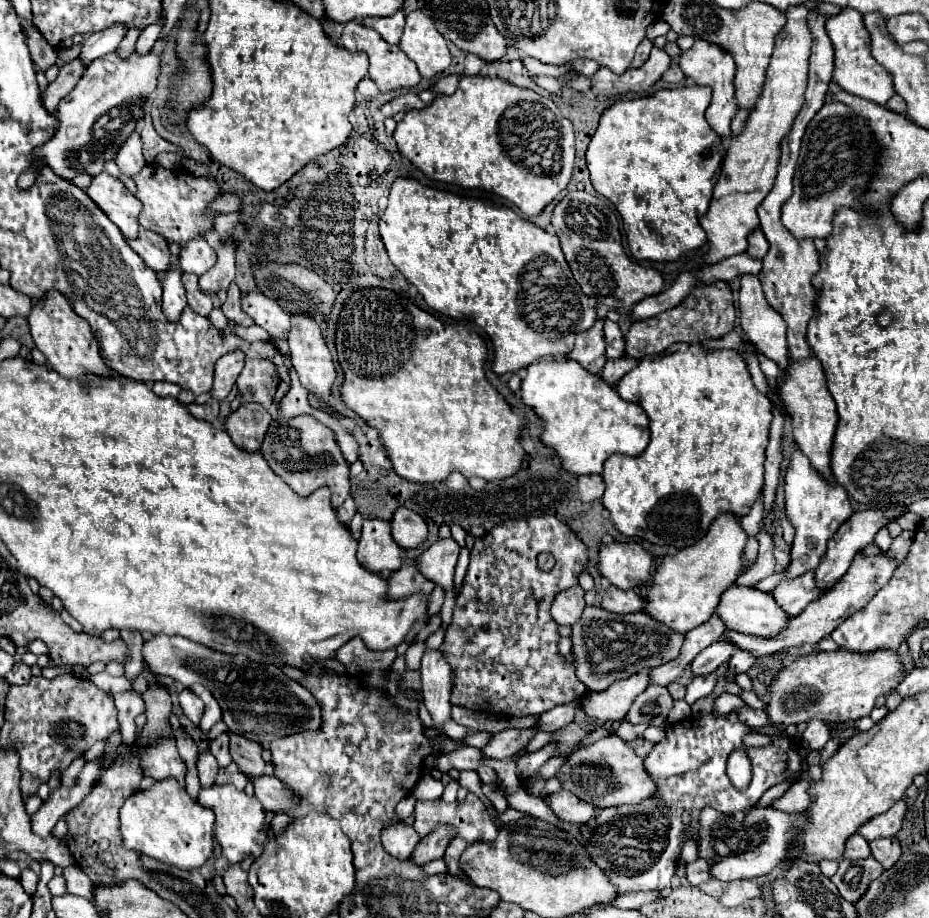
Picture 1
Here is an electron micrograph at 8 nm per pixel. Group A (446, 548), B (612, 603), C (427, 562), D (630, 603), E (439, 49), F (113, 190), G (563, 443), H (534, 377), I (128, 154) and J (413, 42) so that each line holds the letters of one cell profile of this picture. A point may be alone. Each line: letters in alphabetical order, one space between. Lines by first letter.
A C
B D
E J
F
G H
I

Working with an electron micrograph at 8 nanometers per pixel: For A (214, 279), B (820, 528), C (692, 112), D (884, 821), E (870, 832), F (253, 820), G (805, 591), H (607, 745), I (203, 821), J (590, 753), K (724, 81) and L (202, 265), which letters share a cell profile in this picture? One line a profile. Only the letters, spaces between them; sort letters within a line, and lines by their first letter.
A
B
C
D E
F
G
H J
I
K
L

